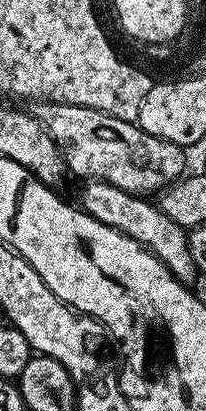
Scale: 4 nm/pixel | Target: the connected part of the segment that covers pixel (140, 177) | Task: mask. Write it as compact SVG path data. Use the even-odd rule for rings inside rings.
M31 101L28 112L47 128L48 134L62 147L69 173L83 180L104 181L131 194L150 196L172 185L187 171L187 153L183 147L150 136L136 122L124 121L84 105L48 101Z

